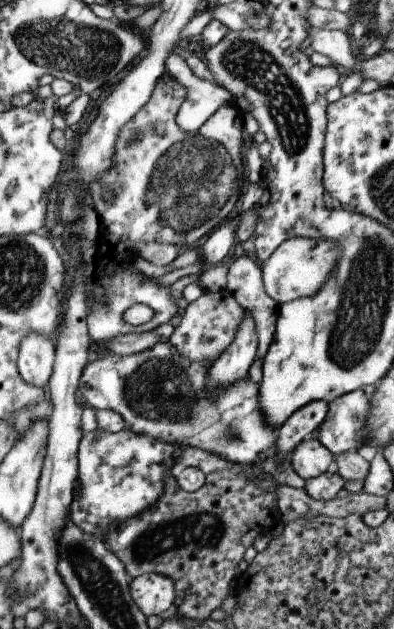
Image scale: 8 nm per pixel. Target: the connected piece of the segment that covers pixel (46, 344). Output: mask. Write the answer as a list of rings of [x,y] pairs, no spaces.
[[[28,334],[18,350],[17,366],[22,380],[46,390],[54,368],[54,340],[44,334]]]

